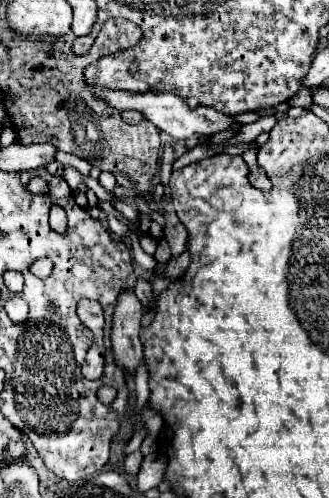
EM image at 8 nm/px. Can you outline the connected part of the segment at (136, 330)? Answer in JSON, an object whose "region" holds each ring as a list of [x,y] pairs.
{"region":[[[122,289],[112,321],[112,345],[116,363],[128,371],[134,371],[142,359],[142,343],[140,343],[142,313],[144,305],[138,301],[134,291]]]}

